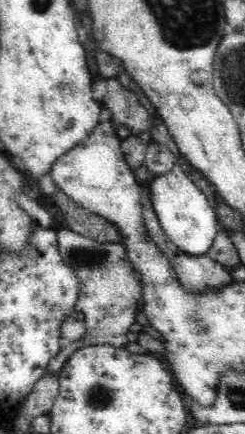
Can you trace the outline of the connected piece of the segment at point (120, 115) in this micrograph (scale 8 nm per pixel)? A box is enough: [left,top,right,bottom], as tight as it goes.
[102,79,152,137]

